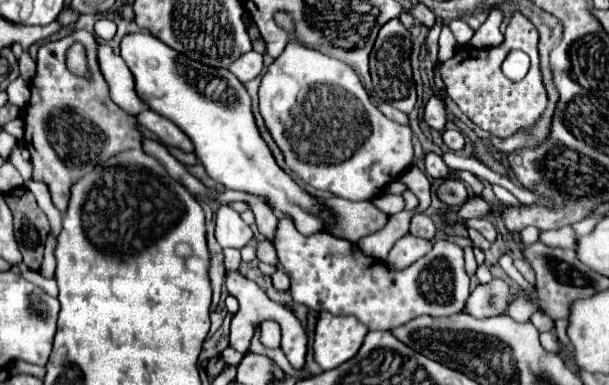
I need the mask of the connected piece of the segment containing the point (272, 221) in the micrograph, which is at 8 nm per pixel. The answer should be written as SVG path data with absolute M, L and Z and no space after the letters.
M225 190L221 196L219 196L221 202L231 202L231 200L239 200L239 202L245 202L249 206L249 210L253 212L255 216L255 224L259 228L259 232L271 240L273 238L273 232L275 232L275 226L277 226L277 216L273 212L273 208L269 206L269 202L263 198L263 196L255 196L255 194L247 194L247 192L237 192L237 190Z

